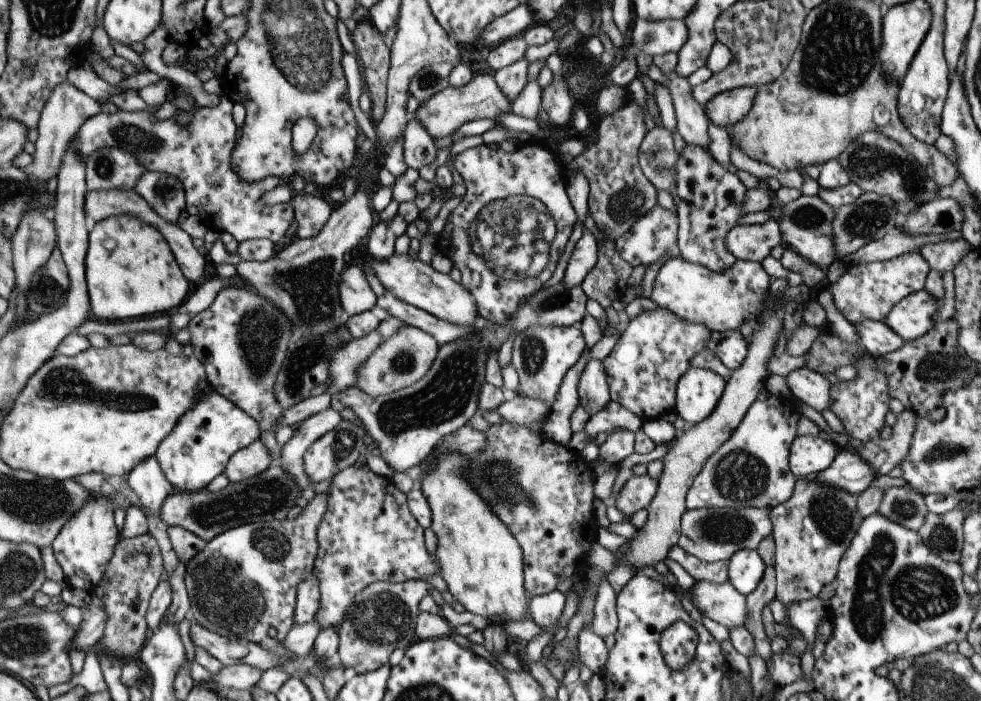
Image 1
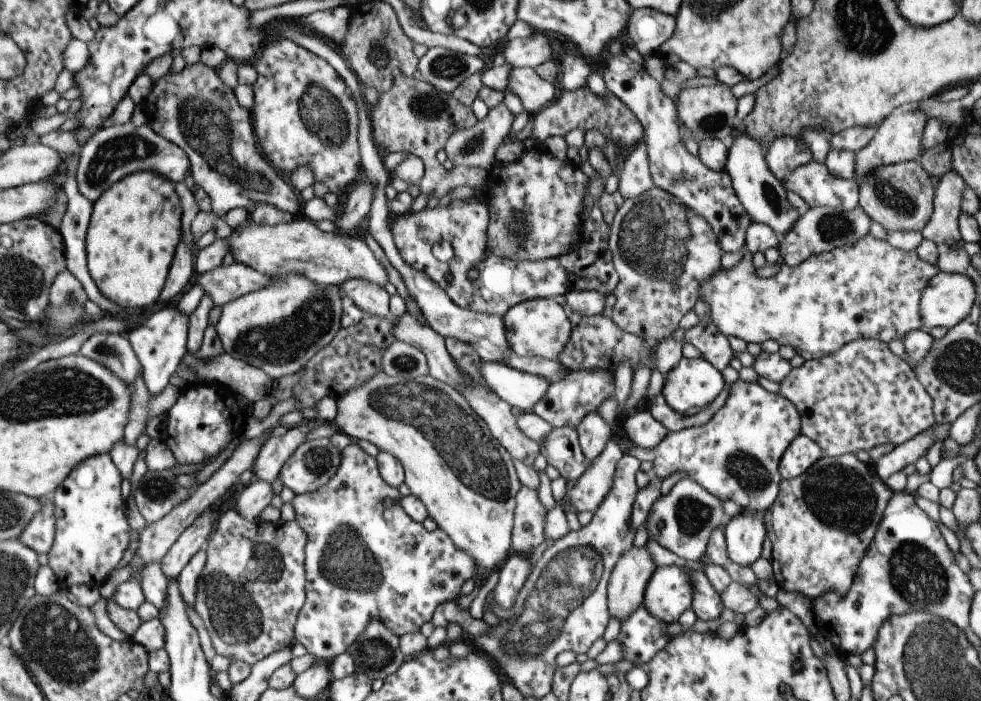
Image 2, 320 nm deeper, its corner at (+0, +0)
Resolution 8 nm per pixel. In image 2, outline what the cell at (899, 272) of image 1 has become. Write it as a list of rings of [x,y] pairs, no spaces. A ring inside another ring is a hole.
[[[868,232],[853,244],[835,247],[831,250],[820,252],[819,254],[809,255],[797,266],[790,267],[785,263],[781,263],[777,273],[768,278],[759,278],[754,274],[755,268],[752,265],[751,255],[752,254],[747,251],[744,257],[738,261],[733,268],[730,268],[728,271],[721,271],[719,268],[712,273],[709,279],[702,281],[699,297],[704,298],[709,303],[711,320],[710,318],[708,320],[725,336],[735,336],[741,338],[741,340],[746,343],[756,342],[760,344],[761,342],[765,342],[765,340],[775,340],[779,347],[783,345],[791,347],[804,361],[829,356],[837,352],[844,344],[850,343],[855,339],[875,339],[883,341],[886,344],[889,340],[902,340],[908,332],[922,329],[922,320],[919,314],[921,291],[927,286],[927,283],[930,282],[930,278],[940,271],[936,263],[928,263],[927,261],[921,260],[914,250],[904,251],[893,248],[887,241],[875,239]]]

